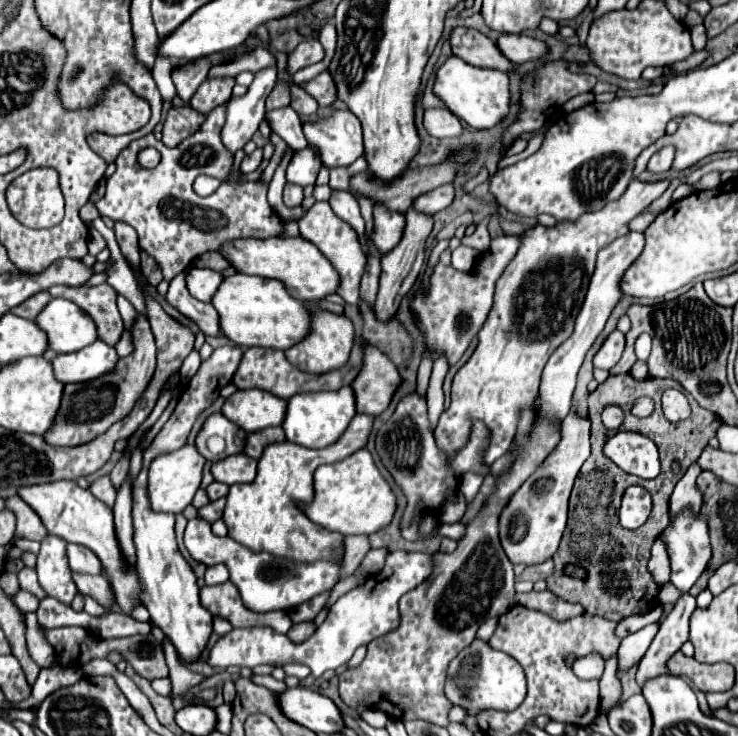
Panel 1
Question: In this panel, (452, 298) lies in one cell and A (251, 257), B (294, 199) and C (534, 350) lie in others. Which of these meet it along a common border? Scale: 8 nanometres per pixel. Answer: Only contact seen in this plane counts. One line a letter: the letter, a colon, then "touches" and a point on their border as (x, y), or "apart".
A: apart
B: apart
C: touches (495, 286)

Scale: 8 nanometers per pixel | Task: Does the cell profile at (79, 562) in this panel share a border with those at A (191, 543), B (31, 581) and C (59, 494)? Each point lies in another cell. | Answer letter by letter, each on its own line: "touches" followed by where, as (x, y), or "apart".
A: apart
B: apart
C: touches (92, 551)

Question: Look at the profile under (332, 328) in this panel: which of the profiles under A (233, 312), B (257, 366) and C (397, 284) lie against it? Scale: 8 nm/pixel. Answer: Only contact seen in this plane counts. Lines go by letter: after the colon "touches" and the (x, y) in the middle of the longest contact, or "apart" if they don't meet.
A: touches (308, 334)
B: touches (322, 372)
C: apart

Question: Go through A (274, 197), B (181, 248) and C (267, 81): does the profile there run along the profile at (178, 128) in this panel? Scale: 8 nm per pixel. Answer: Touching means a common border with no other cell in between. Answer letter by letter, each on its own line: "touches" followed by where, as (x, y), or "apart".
A: apart
B: touches (184, 138)
C: apart

